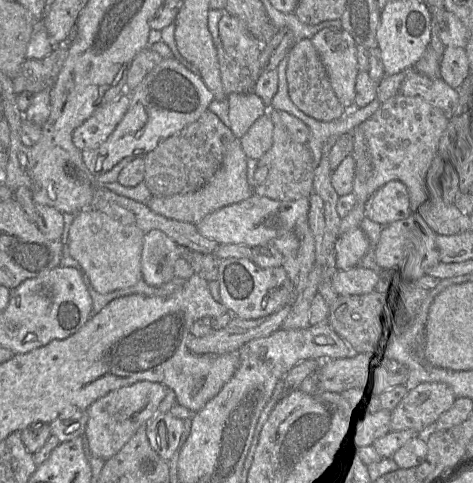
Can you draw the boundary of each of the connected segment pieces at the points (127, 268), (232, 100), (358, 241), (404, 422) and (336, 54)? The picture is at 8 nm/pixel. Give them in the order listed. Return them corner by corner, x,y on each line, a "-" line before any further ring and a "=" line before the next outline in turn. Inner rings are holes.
85,209
74,215
68,233
69,254
81,266
92,288
109,293
135,285
142,278
141,253
145,232
135,225
122,224
95,209
=
254,92
232,93
227,96
227,100
228,127
237,139
241,139
259,118
268,113
265,104
=
359,228
339,235
334,245
335,272
359,265
369,250
370,241
=
424,382
411,386
392,411
391,430
428,431
456,399
452,389
444,383
=
344,29
322,30
311,38
329,77
331,87
346,114
354,108
357,46

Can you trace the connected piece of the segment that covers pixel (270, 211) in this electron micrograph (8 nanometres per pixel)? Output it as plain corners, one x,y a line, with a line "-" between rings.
255,194
248,199
220,208
204,217
195,226
198,232
219,245
237,244
251,248
265,246
284,233
294,231
299,223
306,221
309,197
291,201
275,201

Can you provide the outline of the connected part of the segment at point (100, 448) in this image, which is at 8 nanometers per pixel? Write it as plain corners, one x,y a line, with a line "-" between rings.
139,381
108,392
94,401
88,408
88,421
84,439
88,451
103,460
114,456
157,412
168,387
155,382

